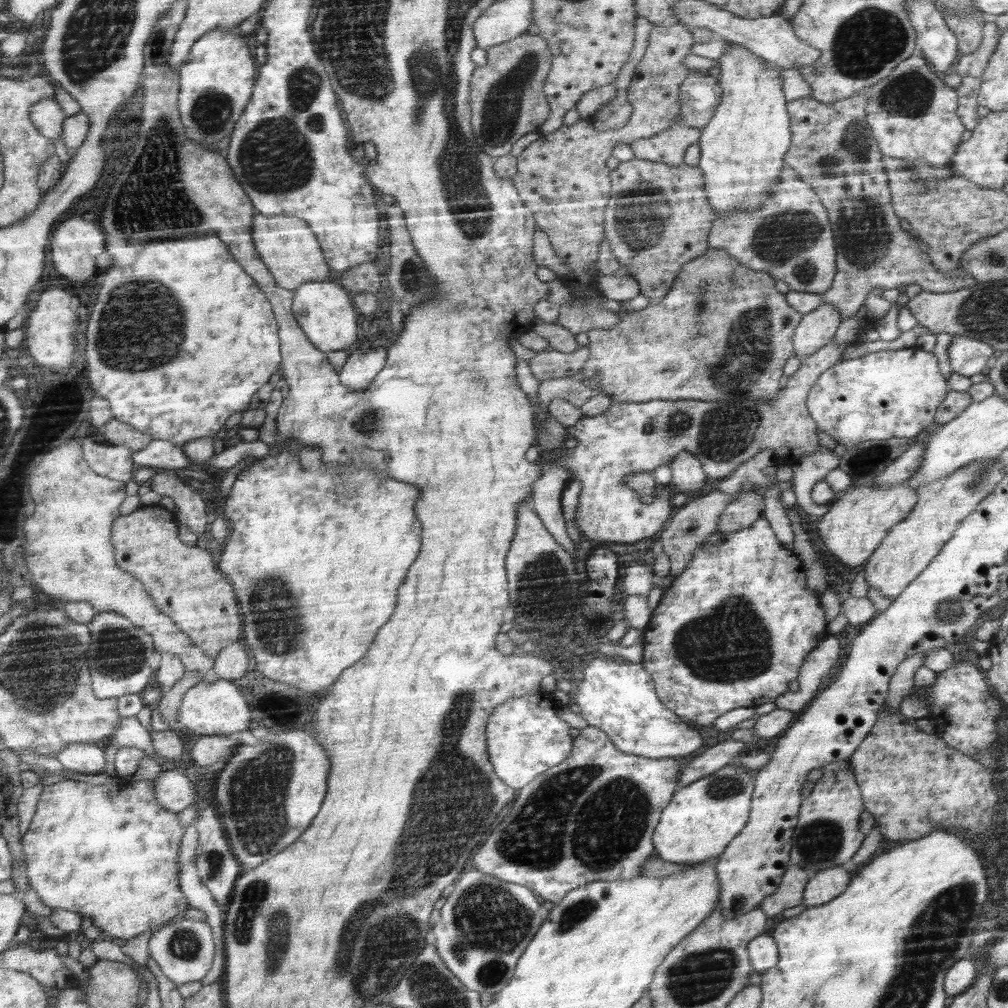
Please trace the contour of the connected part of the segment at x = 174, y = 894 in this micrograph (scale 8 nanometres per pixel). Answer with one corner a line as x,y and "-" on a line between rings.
116,776
111,783
94,785
87,782
64,779
58,783
48,785
42,793
40,804
33,820
31,829
24,835
23,843
28,864
31,888
33,888
41,900
50,908
66,908
70,910
82,911
84,916
92,918
94,924
103,930
103,937
118,940
120,943
136,938
152,928
164,927
169,924
172,918
185,915
192,907
190,900
182,891
182,876
180,876
180,847
184,841
184,835
188,831
188,826
183,826
180,822
178,812
172,812
164,808
158,798
156,798
156,779
131,780
129,776

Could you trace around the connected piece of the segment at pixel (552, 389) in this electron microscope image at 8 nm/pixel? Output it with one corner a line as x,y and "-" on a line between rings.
577,377
552,378
540,381
538,392
536,392
541,404
541,412
547,412
552,399
562,398
581,408
595,394
594,389
586,386
584,380
579,380

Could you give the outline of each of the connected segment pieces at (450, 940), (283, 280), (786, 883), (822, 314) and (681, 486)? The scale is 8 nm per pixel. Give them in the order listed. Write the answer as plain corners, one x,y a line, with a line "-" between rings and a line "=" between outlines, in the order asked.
474,868
464,872
464,876
456,880
456,888
448,896
444,908
440,910
440,920
436,922
436,928
432,928
436,940
431,941
448,970
468,990
479,993
490,992
496,995
514,976
520,955
538,932
542,922
544,922
544,916
540,914
540,900
538,896
532,894
532,889
500,880
500,877
=
256,213
252,220
252,236
254,236
256,251
262,256
274,280
282,288
294,291
308,282
331,282
331,268
323,249
318,244
319,239
312,232
312,228
304,224
302,218
296,216
274,218
274,216
=
796,865
787,867
779,889
771,896
763,900
758,907
766,916
776,916
782,910
796,906
802,902
805,885
809,882
809,876
=
822,303
814,311
803,314
803,320
795,329
794,338
794,354
804,360
806,355
811,355
820,350
834,336
836,329
840,326
842,317
840,317
840,309
832,303
=
682,451
669,465
672,472
671,488
674,492
688,494
704,489
707,475
696,455

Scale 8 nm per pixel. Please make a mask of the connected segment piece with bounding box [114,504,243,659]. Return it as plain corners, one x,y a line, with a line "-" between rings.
161,504
143,506
140,510
122,515
114,523
114,544
119,565
144,582
146,590
154,598
156,607
169,615
175,624
192,638
193,644
202,648
208,656
218,658
225,648
232,647
242,632
242,622
239,612
236,612
236,596
234,583
230,592
230,582
226,573
216,566
216,556
207,547
188,545
180,532
179,518
173,509
164,508

